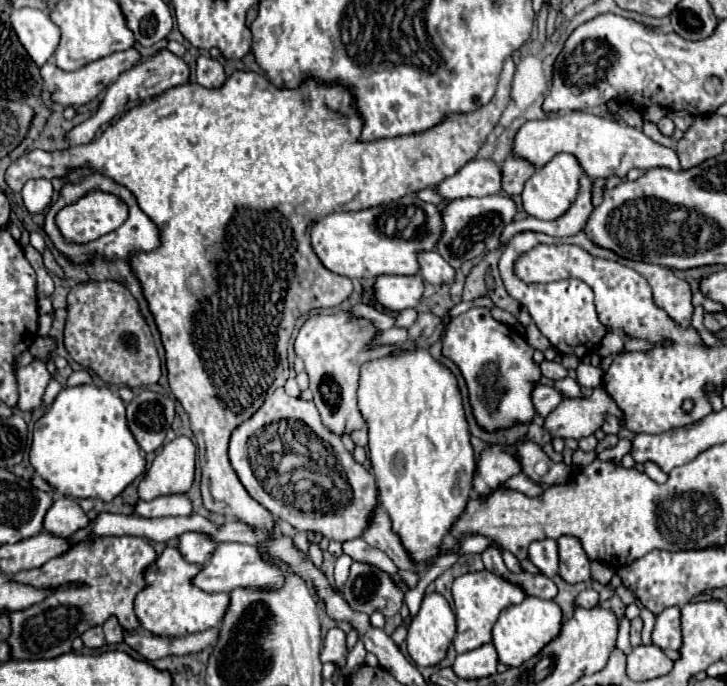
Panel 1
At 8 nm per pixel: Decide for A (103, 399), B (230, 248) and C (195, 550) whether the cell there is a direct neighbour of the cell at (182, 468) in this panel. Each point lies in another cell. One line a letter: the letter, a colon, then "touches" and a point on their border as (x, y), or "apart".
A: touches (145, 470)
B: touches (195, 444)
C: apart

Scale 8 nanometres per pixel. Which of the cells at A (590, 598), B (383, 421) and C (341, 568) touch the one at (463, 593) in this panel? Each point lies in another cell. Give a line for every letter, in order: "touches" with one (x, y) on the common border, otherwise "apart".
A: apart
B: apart
C: apart

